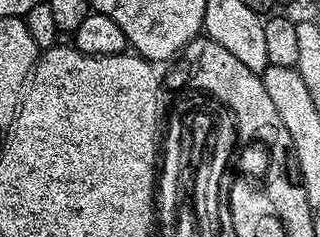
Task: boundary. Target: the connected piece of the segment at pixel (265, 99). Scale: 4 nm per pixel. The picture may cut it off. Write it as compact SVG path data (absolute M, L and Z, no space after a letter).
M199 36L198 50L210 50L210 54L218 54L218 58L210 58L210 62L206 62L206 70L202 70L202 86L214 86L214 92L220 96L220 103L237 111L244 138L256 138L262 144L278 139L283 146L287 145L290 139L288 132L282 128L280 114L264 89L261 75L249 71L232 52L225 50L211 38Z

